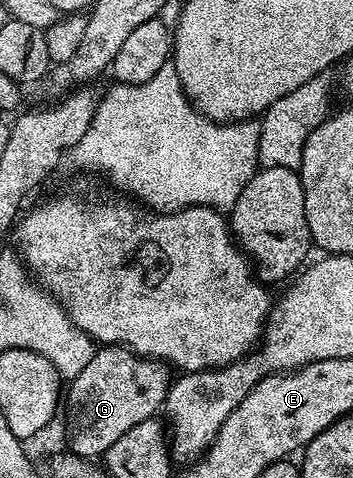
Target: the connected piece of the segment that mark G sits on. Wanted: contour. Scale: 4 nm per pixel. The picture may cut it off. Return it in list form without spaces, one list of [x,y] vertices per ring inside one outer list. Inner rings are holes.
[[[102,345],[100,349],[94,353],[91,364],[87,364],[87,368],[83,368],[83,372],[79,372],[79,376],[75,376],[67,386],[67,402],[69,398],[69,446],[68,449],[72,453],[77,454],[80,458],[97,460],[104,455],[107,448],[111,448],[111,444],[115,444],[115,440],[119,440],[119,436],[123,436],[123,432],[131,432],[131,428],[135,428],[135,424],[143,424],[143,420],[154,417],[165,405],[165,395],[169,393],[171,385],[170,367],[166,363],[155,358],[143,358],[140,354],[133,353],[132,350],[124,346],[107,346]]]

